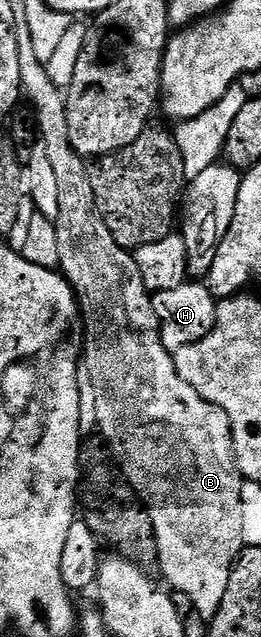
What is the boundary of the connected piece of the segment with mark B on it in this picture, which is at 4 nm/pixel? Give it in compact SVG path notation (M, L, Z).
M24 23L17 24L16 33L20 48L23 96L32 104L34 125L37 130L40 128L38 136L45 140L47 154L54 167L55 181L58 183L56 261L59 272L64 274L74 291L80 308L80 319L84 323L82 369L87 380L88 377L92 380L92 405L96 408L96 425L101 433L99 436L103 444L112 450L120 472L143 501L154 523L160 556L159 572L164 572L165 579L178 592L185 593L192 600L193 607L204 619L210 619L220 610L220 593L226 595L224 581L230 583L232 567L245 548L243 535L240 533L244 481L240 468L236 466L236 452L232 450L232 424L222 407L202 399L202 395L198 395L198 391L178 375L176 362L169 350L155 344L147 345L128 327L128 313L122 305L124 273L116 262L117 243L100 218L100 212L96 210L93 174L90 169L88 173L89 162L72 150L70 129L66 123L68 102L65 94L50 79L46 65L34 55L30 31Z

